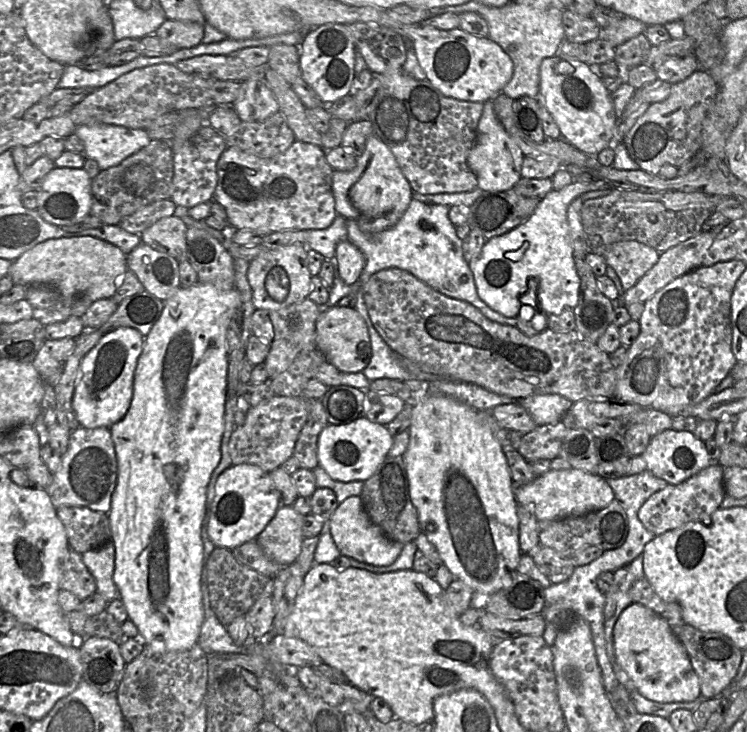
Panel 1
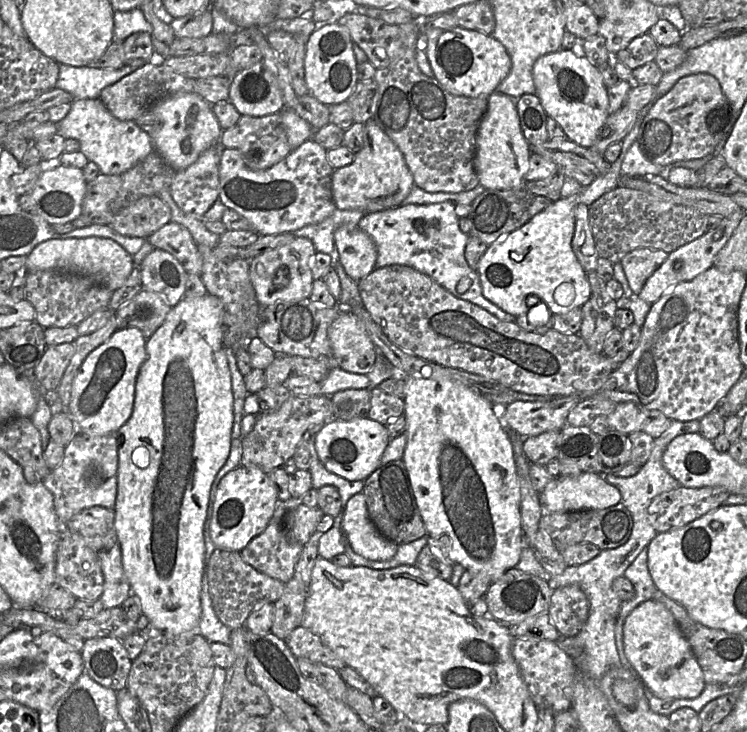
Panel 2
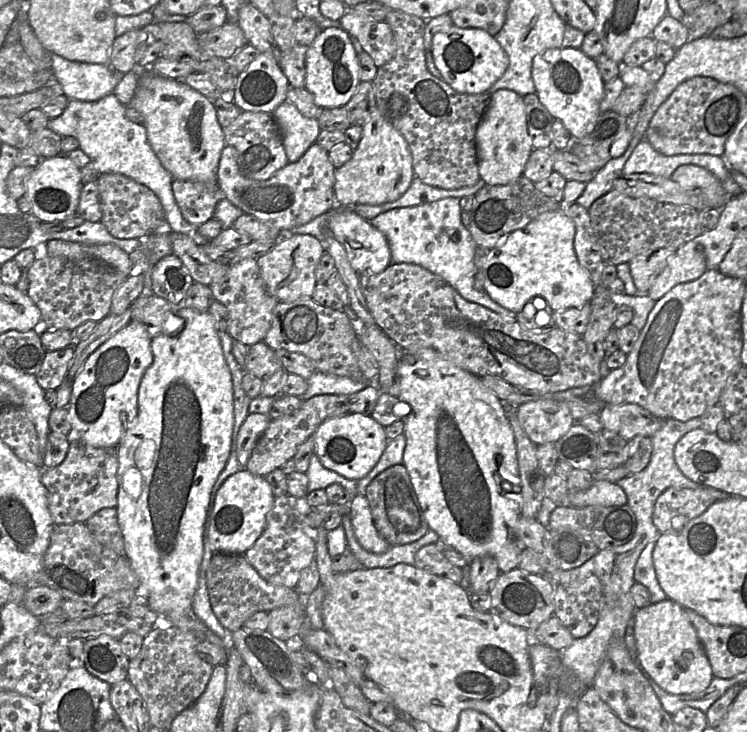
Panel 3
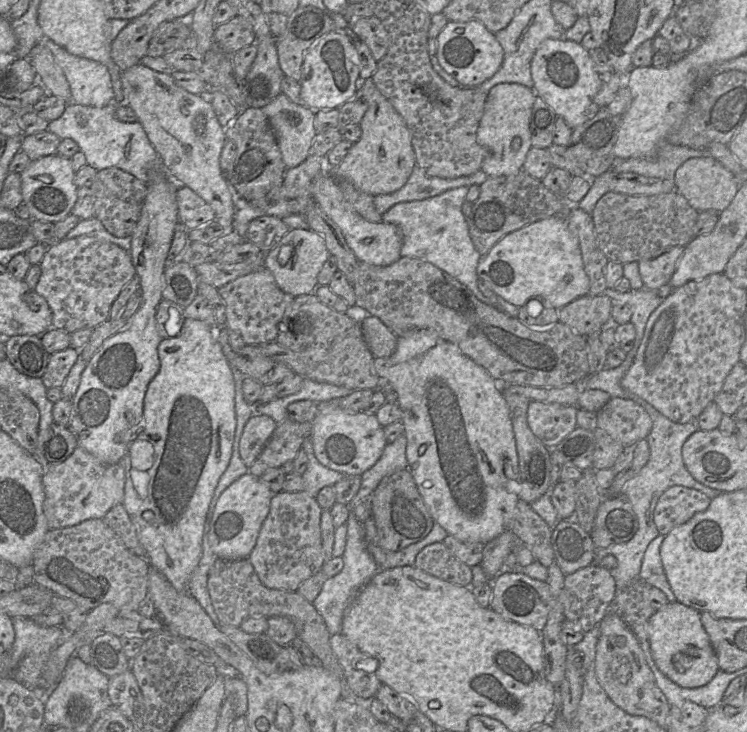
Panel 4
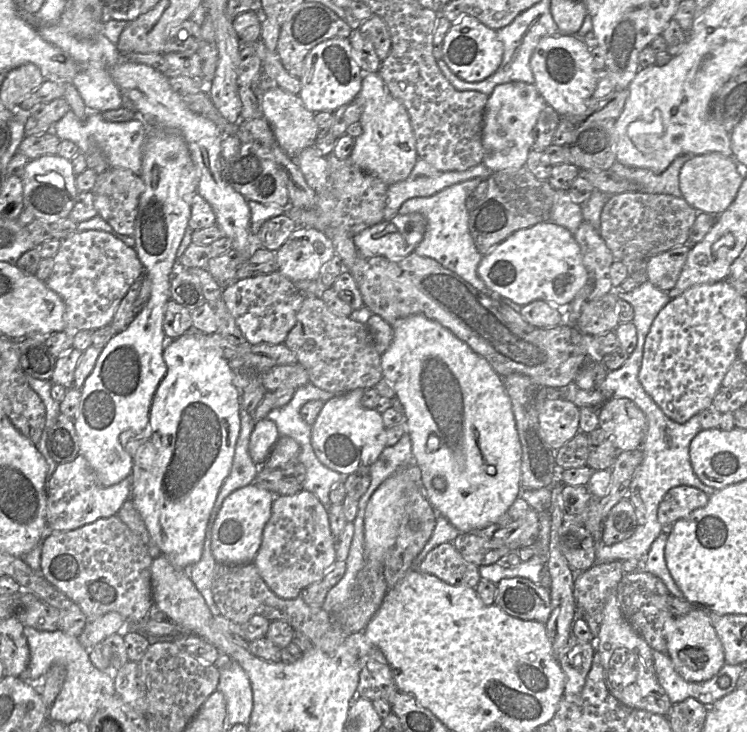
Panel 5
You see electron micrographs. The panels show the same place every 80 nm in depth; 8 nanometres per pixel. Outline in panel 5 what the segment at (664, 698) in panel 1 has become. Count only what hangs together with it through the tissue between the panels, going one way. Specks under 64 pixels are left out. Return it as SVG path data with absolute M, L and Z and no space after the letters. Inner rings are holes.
M693 608L687 614L674 618L674 630L667 639L666 654L677 673L688 682L704 682L715 676L725 664L724 650L711 623L709 612Z

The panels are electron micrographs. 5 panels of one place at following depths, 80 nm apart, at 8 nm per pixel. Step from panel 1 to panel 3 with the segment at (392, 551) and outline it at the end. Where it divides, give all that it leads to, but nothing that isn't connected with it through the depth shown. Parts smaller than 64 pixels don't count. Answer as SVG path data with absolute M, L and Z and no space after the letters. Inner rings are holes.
M357 494L349 513L355 536L363 549L375 554L385 553L390 544L376 529L370 506L365 495Z

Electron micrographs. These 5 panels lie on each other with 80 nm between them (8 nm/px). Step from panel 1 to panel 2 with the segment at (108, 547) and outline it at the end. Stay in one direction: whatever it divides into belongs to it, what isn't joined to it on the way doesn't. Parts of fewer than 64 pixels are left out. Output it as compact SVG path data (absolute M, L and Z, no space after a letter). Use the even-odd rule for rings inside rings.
M119 544L98 552L98 559L104 576L103 593L100 597L103 607L106 609L121 606L132 591L123 569Z

